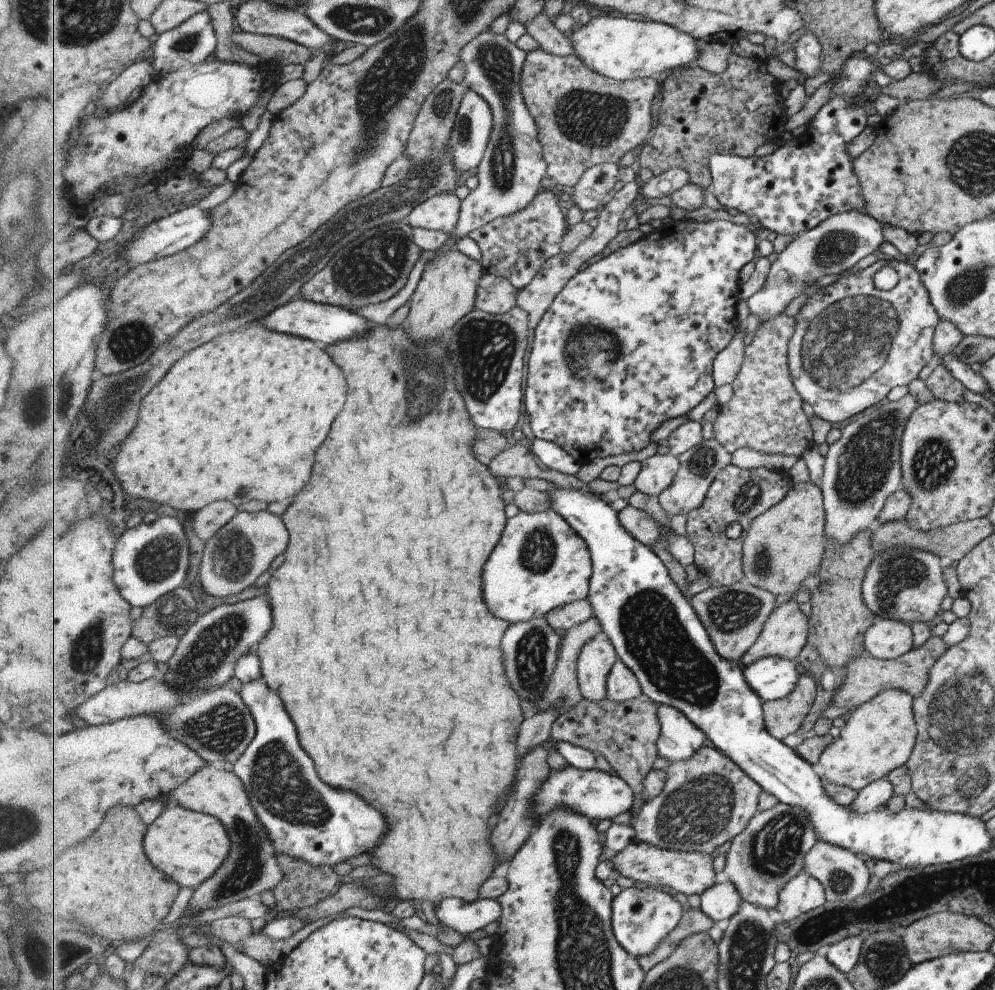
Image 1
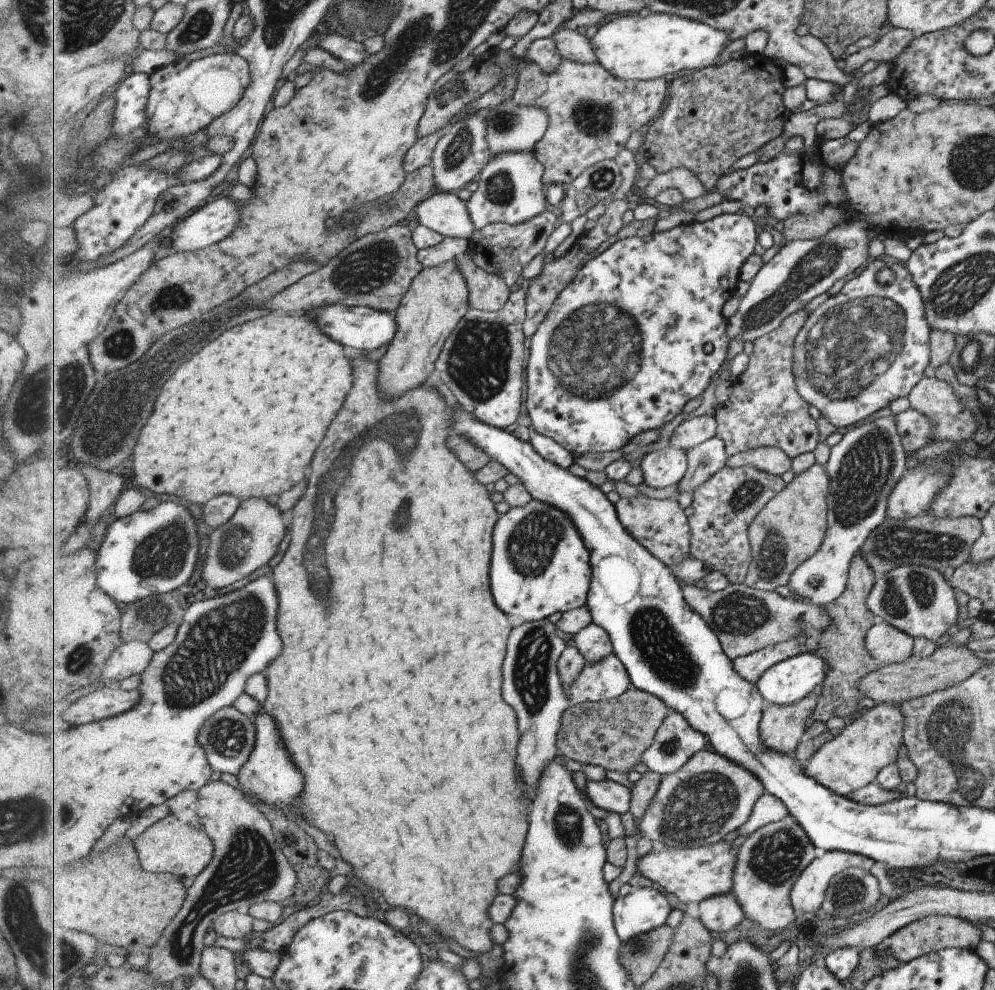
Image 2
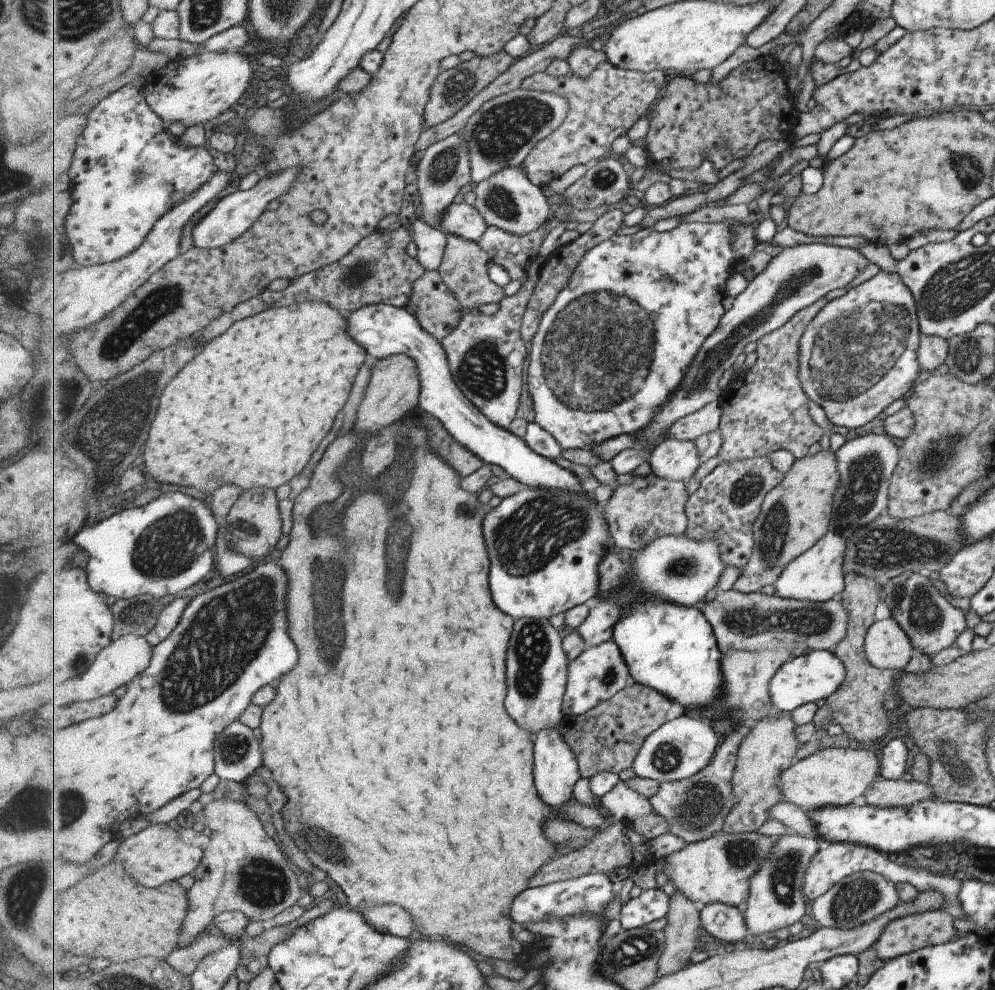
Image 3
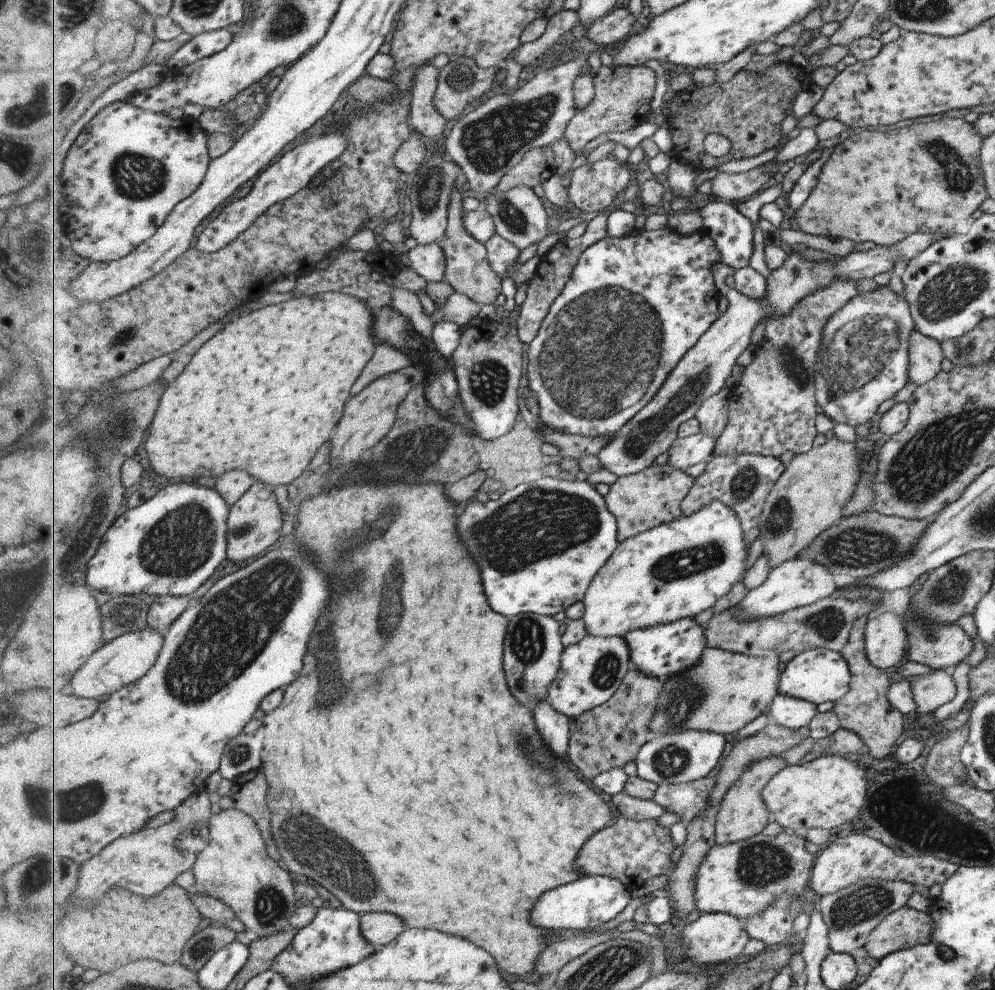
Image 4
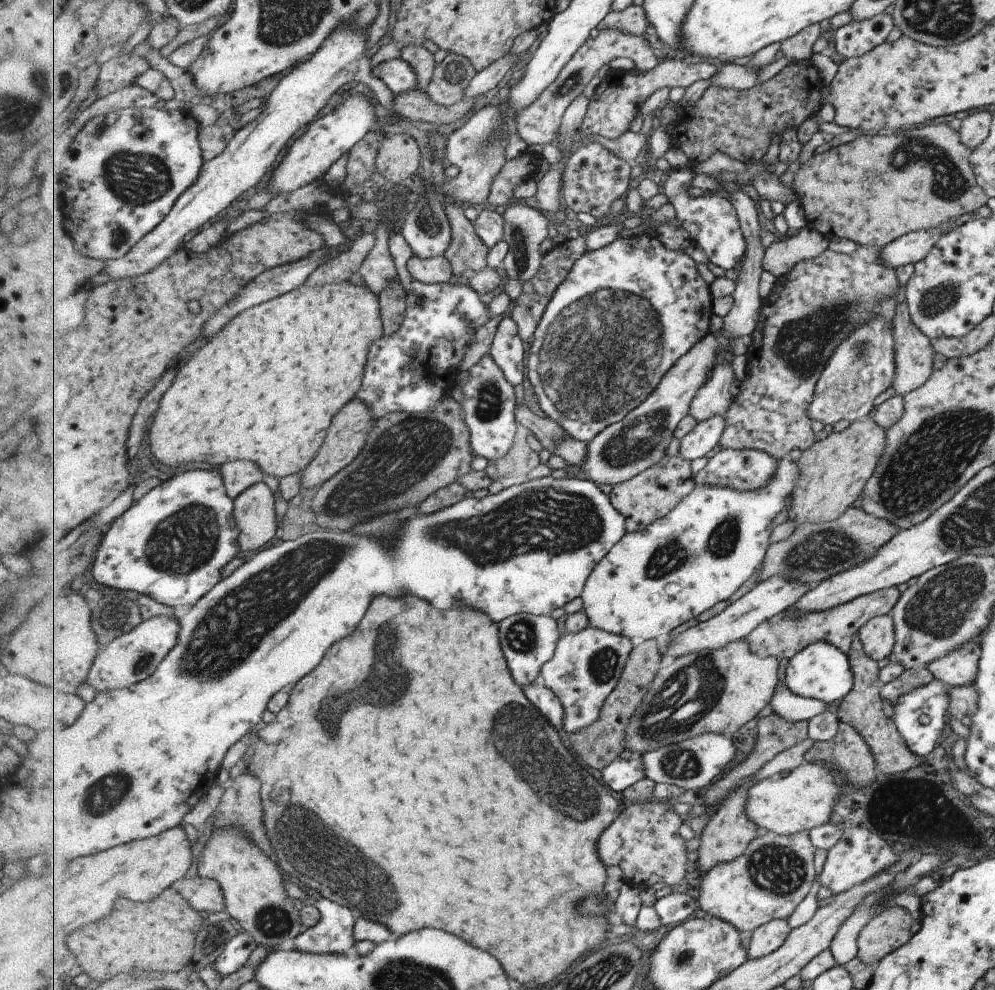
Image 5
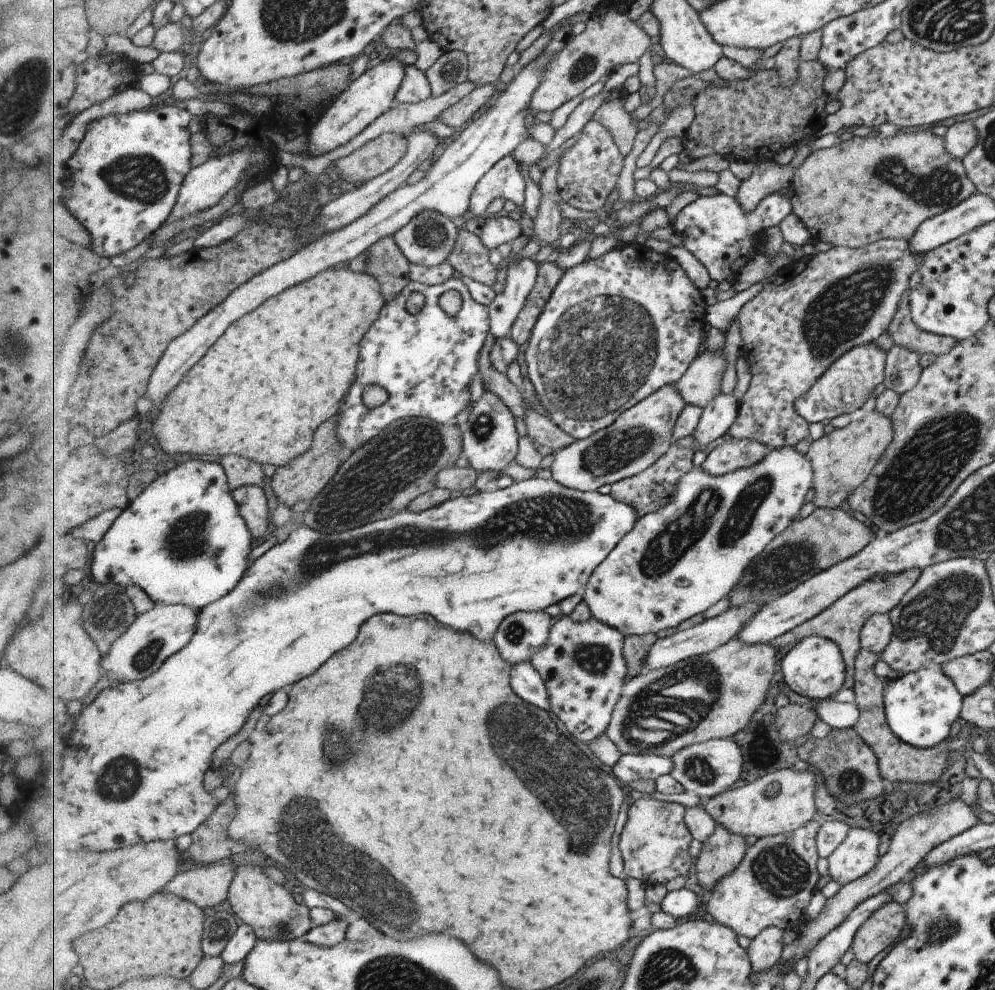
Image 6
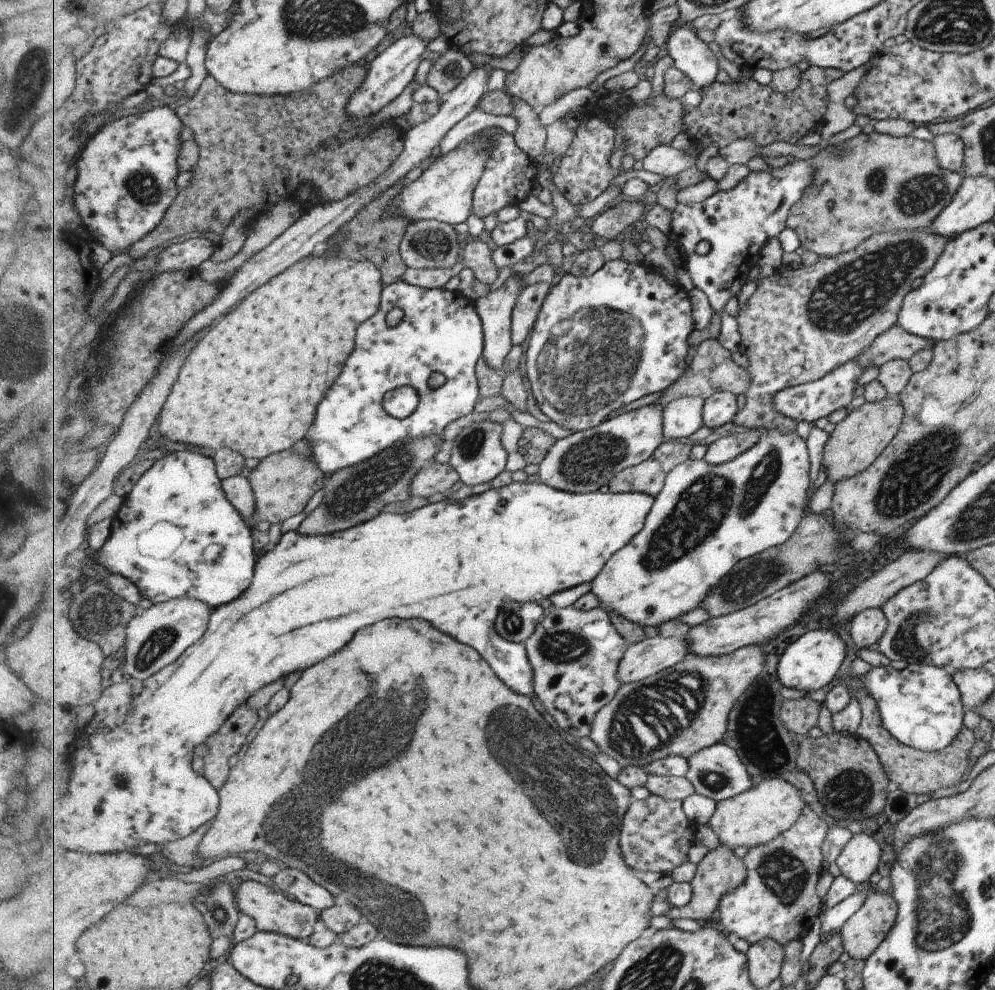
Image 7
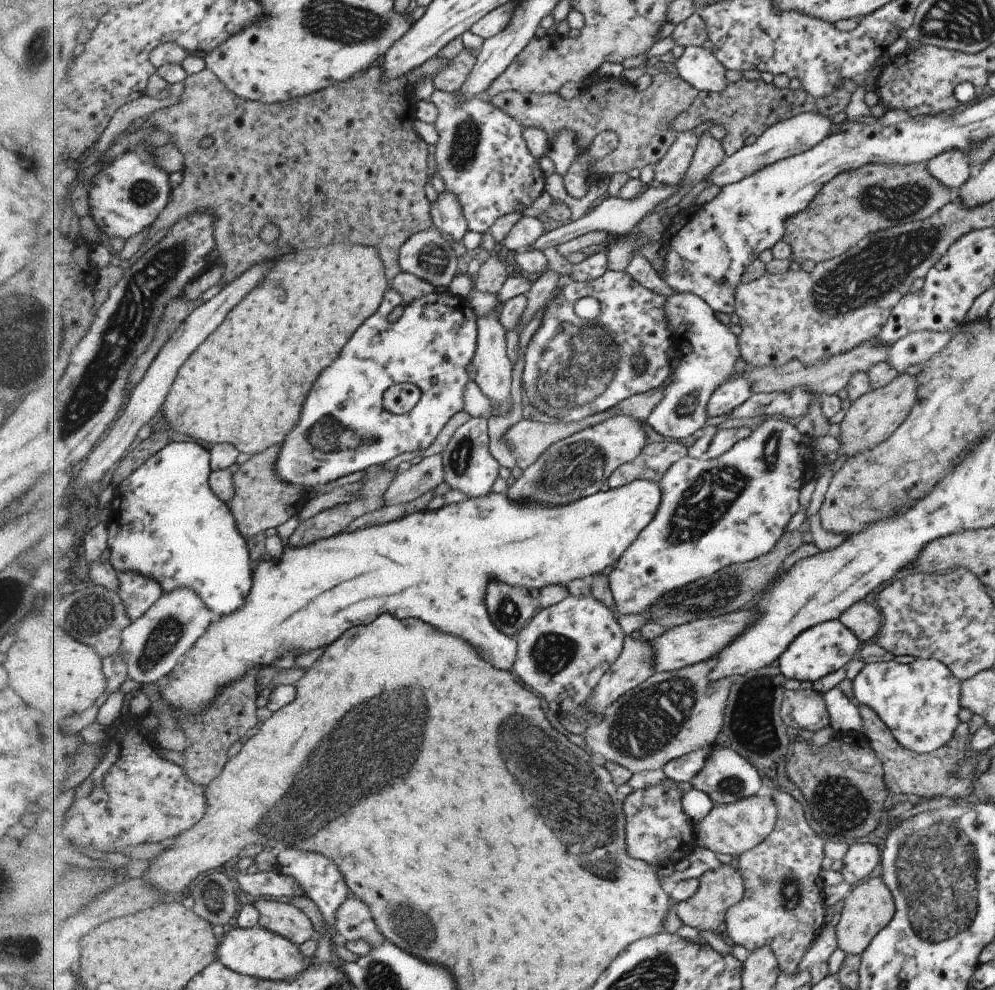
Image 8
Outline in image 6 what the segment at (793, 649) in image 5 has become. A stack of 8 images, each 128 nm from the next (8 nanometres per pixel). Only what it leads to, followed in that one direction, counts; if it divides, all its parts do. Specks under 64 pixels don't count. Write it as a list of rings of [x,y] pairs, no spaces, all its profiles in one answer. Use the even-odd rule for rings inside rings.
[[[907,569],[897,575],[887,575],[875,577],[855,587],[851,592],[842,596],[835,603],[830,604],[825,610],[815,615],[813,619],[794,628],[793,631],[786,632],[783,636],[771,641],[775,650],[787,650],[791,646],[799,644],[804,638],[810,636],[823,637],[834,641],[838,645],[839,653],[843,656],[843,665],[847,668],[847,674],[851,674],[851,680],[847,680],[847,688],[853,686],[853,659],[860,646],[858,643],[858,634],[860,628],[871,615],[880,615],[888,613],[901,600],[904,592],[917,580],[919,569]]]

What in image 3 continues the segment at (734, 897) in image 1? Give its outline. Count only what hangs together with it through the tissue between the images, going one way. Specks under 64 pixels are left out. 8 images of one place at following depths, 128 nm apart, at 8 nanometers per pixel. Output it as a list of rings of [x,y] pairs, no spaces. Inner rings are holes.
[[[716,902],[701,907],[702,928],[713,938],[733,944],[743,939],[750,939],[747,935],[746,913],[743,908]]]

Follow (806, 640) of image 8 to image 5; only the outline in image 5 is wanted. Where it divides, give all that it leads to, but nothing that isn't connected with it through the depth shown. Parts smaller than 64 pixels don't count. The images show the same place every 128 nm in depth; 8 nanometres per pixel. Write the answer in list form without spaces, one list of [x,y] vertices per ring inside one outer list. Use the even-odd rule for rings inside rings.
[[[823,641],[811,643],[805,650],[798,652],[789,660],[786,671],[786,685],[803,698],[812,698],[824,703],[841,700],[851,690],[850,664],[847,664],[845,656],[835,645]]]

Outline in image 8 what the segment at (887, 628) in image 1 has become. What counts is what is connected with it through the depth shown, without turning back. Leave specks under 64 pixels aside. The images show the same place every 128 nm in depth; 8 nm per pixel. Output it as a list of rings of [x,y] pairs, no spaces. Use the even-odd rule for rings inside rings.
[[[857,601],[838,616],[838,619],[863,644],[872,642],[882,625],[882,616],[874,602]]]

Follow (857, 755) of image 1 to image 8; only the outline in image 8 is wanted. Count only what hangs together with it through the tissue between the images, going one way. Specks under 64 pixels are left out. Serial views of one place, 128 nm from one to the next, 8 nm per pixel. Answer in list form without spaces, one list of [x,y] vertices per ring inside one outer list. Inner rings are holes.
[[[766,788],[763,792],[749,798],[715,805],[712,813],[702,823],[695,825],[698,838],[696,845],[737,858],[765,842],[775,830],[779,816],[780,808]]]

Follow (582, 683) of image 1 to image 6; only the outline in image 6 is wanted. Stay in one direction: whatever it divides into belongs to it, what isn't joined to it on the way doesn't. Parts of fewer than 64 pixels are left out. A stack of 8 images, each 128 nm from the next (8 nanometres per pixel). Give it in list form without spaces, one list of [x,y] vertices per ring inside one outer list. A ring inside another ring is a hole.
[[[796,447],[782,448],[778,451],[772,450],[765,459],[755,466],[748,469],[739,469],[729,475],[721,475],[720,477],[713,476],[705,472],[701,467],[695,466],[689,475],[684,476],[679,481],[678,487],[671,496],[671,502],[654,513],[641,517],[637,521],[635,528],[623,537],[622,542],[595,569],[589,582],[583,588],[582,594],[584,602],[590,609],[591,616],[615,629],[619,629],[625,636],[643,636],[649,633],[659,634],[659,632],[665,632],[667,628],[679,628],[681,623],[685,623],[686,620],[693,618],[695,615],[705,612],[707,608],[711,608],[719,600],[730,596],[737,584],[741,582],[745,570],[753,564],[753,560],[763,554],[771,542],[782,532],[785,532],[792,522],[795,522],[797,516],[799,516],[801,506],[805,504],[805,496],[811,490],[812,482],[813,469],[811,468],[811,461],[806,457],[805,453],[800,453]]]

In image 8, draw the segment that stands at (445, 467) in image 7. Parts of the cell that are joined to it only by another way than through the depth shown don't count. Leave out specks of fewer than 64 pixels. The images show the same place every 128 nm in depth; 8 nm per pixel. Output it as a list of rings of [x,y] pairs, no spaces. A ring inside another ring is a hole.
[[[443,453],[426,457],[409,470],[399,472],[386,492],[386,506],[405,504],[430,497],[431,492],[446,482]]]

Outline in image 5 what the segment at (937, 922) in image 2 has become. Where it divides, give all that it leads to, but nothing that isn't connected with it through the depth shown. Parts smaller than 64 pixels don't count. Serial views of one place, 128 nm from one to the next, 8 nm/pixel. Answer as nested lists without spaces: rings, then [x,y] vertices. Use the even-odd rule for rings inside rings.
[[[889,907],[876,914],[858,936],[857,958],[874,965],[888,952],[903,946],[911,934],[912,916],[901,907]]]

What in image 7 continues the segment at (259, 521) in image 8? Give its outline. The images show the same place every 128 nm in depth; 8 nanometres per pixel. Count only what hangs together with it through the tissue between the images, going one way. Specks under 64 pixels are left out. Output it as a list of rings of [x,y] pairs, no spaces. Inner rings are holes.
[[[304,439],[295,446],[294,450],[268,456],[255,470],[247,474],[256,492],[256,507],[258,508],[254,524],[249,525],[253,531],[259,520],[281,523],[283,520],[291,518],[293,514],[303,512],[305,506],[309,504],[309,500],[325,487],[328,477],[318,467],[318,464],[310,459],[313,450],[310,440]]]

